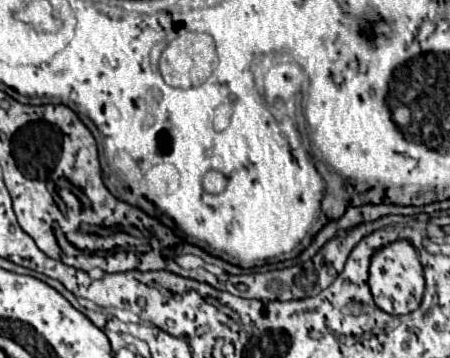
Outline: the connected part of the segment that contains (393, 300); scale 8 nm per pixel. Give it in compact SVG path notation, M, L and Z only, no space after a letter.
M398 239L394 243L382 245L380 249L374 251L370 259L370 269L368 269L368 285L374 295L376 305L392 315L404 315L404 311L418 309L422 295L424 295L424 275L422 275L422 263L418 257L416 247L406 241Z

